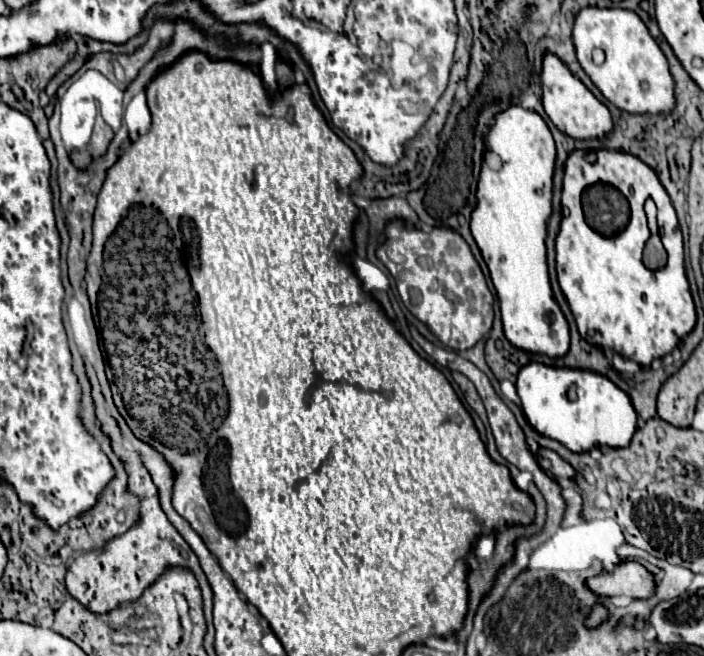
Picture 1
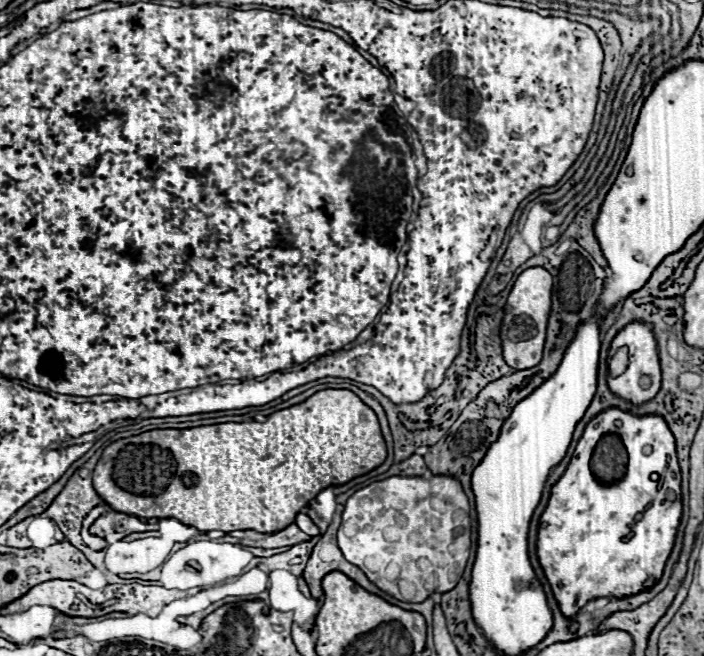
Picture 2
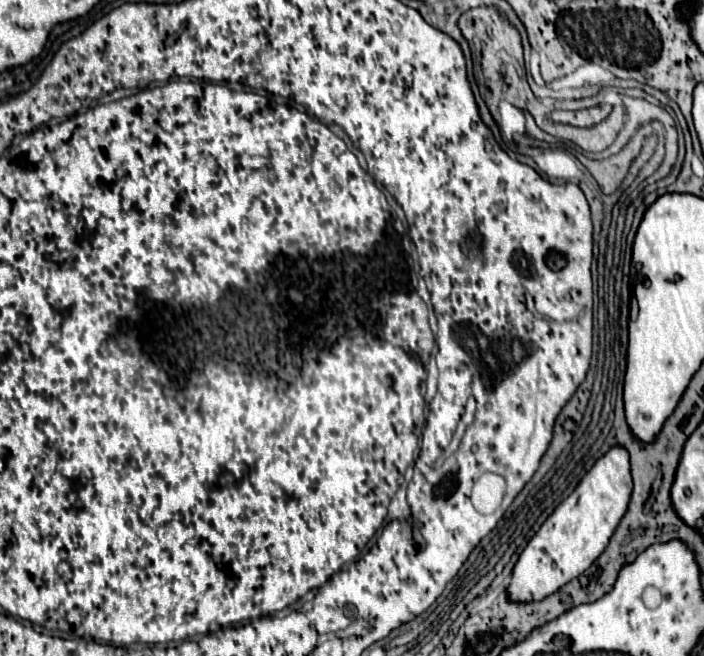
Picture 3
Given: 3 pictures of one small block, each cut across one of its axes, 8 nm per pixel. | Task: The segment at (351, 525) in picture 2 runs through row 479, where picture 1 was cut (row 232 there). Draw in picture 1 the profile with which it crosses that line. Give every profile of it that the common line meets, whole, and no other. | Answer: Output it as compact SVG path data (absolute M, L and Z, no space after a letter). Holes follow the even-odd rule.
M390 222L388 240L380 246L378 258L396 280L398 292L408 310L452 350L472 348L492 328L492 294L484 274L464 238L454 230L422 232L404 222Z

